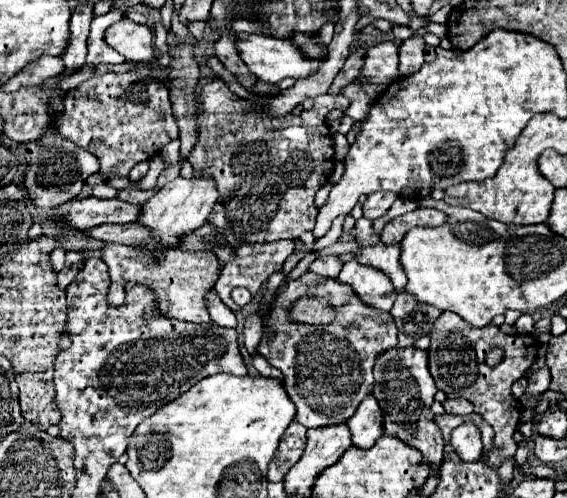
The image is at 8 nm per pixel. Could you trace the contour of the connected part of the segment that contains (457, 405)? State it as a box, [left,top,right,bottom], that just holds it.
[443,398,473,414]

